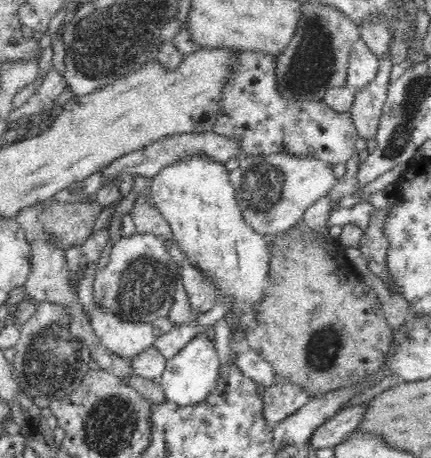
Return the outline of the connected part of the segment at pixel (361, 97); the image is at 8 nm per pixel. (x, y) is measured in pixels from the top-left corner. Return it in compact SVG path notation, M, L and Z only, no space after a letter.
M384 56L380 60L378 73L366 87L356 89L354 101L351 107L351 115L354 119L359 137L371 140L377 135L383 105L387 100L390 83L390 69L393 63L391 56Z

